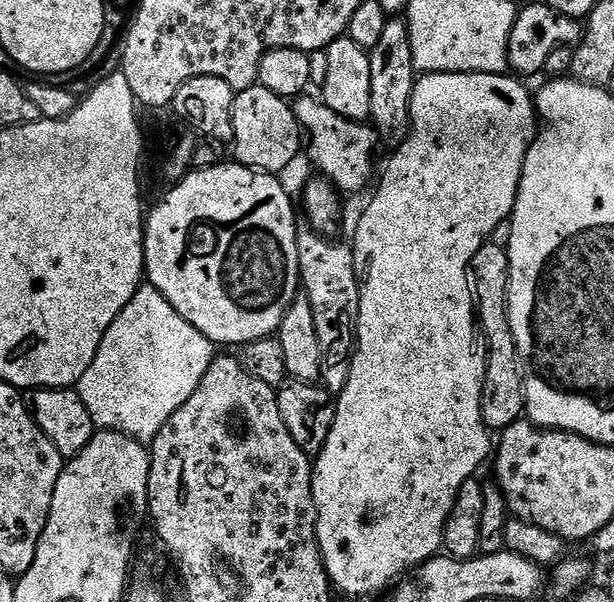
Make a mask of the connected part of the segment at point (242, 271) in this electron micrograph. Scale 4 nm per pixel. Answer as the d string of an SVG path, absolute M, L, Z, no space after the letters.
M222 162L213 168L199 168L190 171L172 185L173 189L154 206L148 209L145 221L145 275L148 283L153 285L195 330L199 330L214 346L221 344L237 344L244 346L251 342L271 336L283 322L283 314L291 306L293 299L299 295L301 288L301 271L299 270L299 246L297 245L297 225L299 216L293 213L293 200L289 192L280 184L278 177L271 172L259 172L255 168L248 168L246 164L236 162Z

